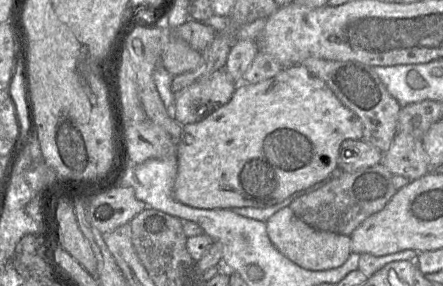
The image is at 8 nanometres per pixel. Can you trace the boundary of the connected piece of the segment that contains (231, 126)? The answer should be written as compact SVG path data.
M301 64L285 67L270 79L239 83L229 102L203 120L182 126L173 195L180 203L199 209L270 207L325 179L338 167L341 143L362 138L359 117L341 103L323 80Z

